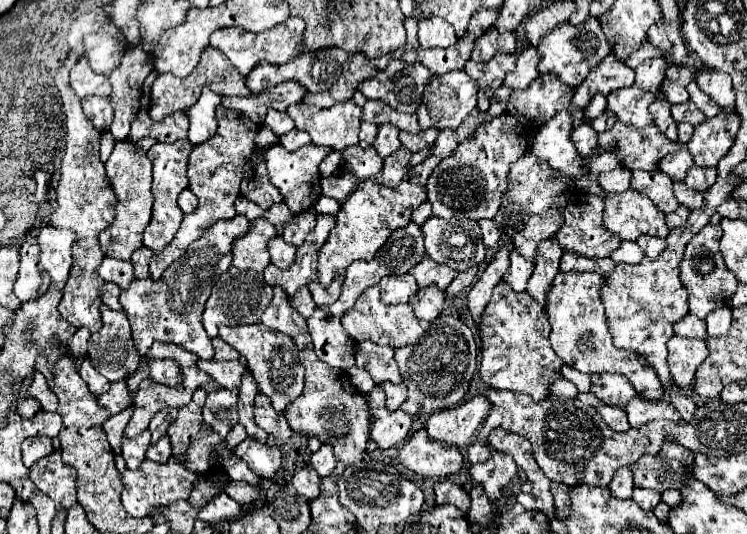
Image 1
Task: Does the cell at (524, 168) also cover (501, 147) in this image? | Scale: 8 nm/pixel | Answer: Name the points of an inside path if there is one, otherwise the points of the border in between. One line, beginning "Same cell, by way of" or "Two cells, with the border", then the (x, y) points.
Two cells, with the border (494, 219), (498, 208), (500, 208), (503, 193), (507, 190), (507, 177), (510, 166), (526, 154), (527, 151)

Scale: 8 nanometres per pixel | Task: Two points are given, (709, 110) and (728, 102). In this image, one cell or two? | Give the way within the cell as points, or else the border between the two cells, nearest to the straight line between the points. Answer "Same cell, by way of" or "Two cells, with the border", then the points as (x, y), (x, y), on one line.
Two cells, with the border (695, 80), (698, 86), (706, 94), (709, 94), (718, 106), (721, 106), (721, 109)

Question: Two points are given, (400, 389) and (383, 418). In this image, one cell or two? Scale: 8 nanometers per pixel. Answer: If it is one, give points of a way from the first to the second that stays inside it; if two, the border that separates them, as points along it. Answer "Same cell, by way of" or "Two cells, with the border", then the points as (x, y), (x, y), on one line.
Two cells, with the border (380, 385), (380, 388), (382, 388), (384, 394), (386, 395), (386, 408), (389, 408), (391, 411), (396, 411), (400, 409)

